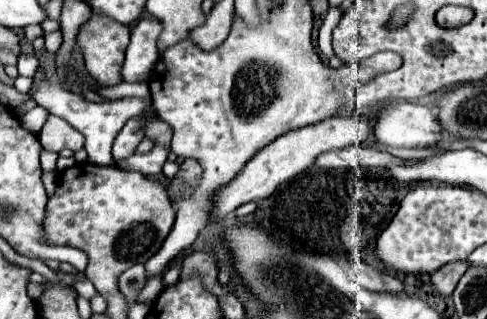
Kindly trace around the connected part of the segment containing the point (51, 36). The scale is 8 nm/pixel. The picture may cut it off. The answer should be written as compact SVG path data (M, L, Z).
M61 30L45 34L45 46L47 46L47 50L49 50L49 52L57 52L57 50L61 48L61 42L63 42L63 36L61 36Z

